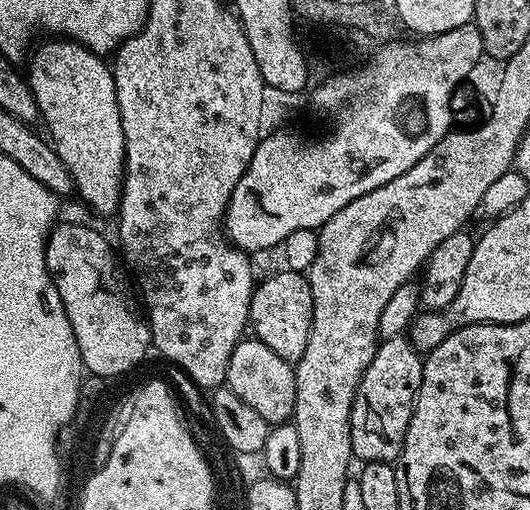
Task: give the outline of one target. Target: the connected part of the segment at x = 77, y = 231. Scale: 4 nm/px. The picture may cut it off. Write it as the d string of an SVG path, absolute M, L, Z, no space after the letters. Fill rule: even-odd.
M55 223L46 239L48 274L64 302L64 314L72 322L83 369L92 375L113 378L136 367L146 351L151 351L150 326L140 311L131 281L126 281L118 269L119 257L116 252L114 257L109 242L86 224L62 223Z

